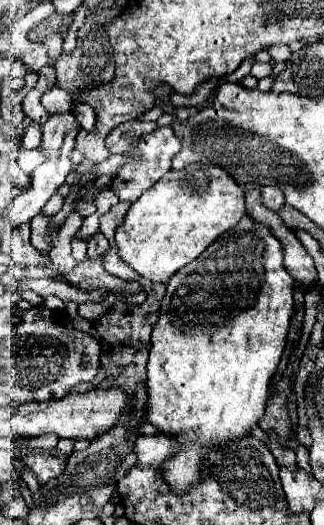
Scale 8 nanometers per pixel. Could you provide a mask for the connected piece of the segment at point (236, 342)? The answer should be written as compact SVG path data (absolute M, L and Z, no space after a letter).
M242 217L238 221L238 225L226 233L226 243L224 243L224 235L220 235L200 257L196 257L196 261L184 265L182 269L178 269L170 281L166 283L166 295L160 303L160 317L156 321L156 327L152 331L150 337L150 357L148 357L148 379L146 379L146 389L148 389L148 415L146 421L152 423L160 433L164 435L172 435L180 441L180 451L174 457L164 459L158 465L158 471L162 473L162 479L166 481L166 485L170 485L172 491L178 493L186 493L192 485L200 483L200 469L202 469L202 459L206 449L212 449L214 445L226 443L226 441L234 441L240 437L248 437L250 429L256 427L260 423L260 419L264 417L264 409L266 409L266 401L268 401L268 389L270 389L270 381L276 375L276 367L280 363L280 357L284 353L286 347L286 337L288 337L288 329L290 329L290 319L294 315L294 281L288 275L288 271L282 265L282 245L280 241L272 235L272 231L256 221L252 221L250 217Z

